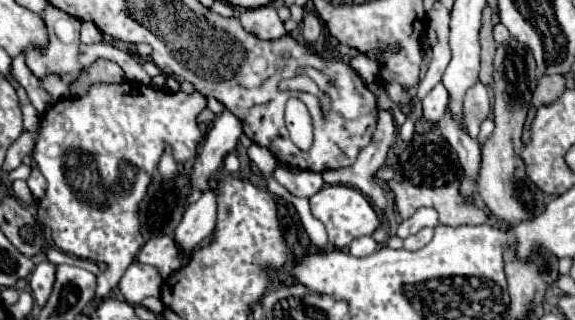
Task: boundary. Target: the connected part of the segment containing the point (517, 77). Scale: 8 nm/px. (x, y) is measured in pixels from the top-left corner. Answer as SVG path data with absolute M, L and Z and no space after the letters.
M510 41L510 45L498 45L494 59L494 83L492 89L496 93L494 101L494 123L496 129L492 137L482 145L482 173L478 179L478 193L490 215L496 217L500 229L512 229L520 221L534 219L544 211L544 193L528 179L526 165L520 157L522 153L522 129L528 117L528 109L532 103L532 93L536 89L536 65L534 57L530 57L530 49L526 45L518 45L518 41Z

